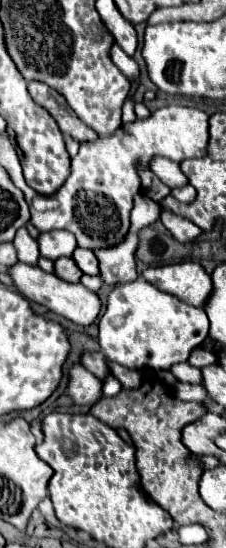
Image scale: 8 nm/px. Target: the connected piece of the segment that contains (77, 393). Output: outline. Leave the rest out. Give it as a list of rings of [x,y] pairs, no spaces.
[[[75,363],[69,369],[69,383],[65,393],[77,403],[77,405],[93,405],[101,399],[101,381],[91,375],[81,363]]]

